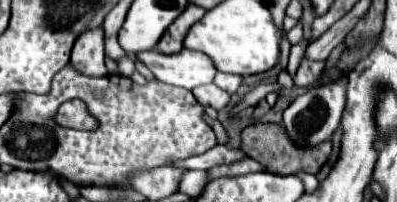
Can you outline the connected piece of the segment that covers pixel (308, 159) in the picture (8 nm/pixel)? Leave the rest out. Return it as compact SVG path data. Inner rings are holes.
M260 122L260 124L250 124L242 130L240 150L246 156L260 162L266 172L288 176L288 174L298 174L298 172L318 174L332 154L332 144L324 142L322 146L318 146L318 150L294 150L294 144L290 142L290 138L286 136L286 130L280 124L262 124Z

